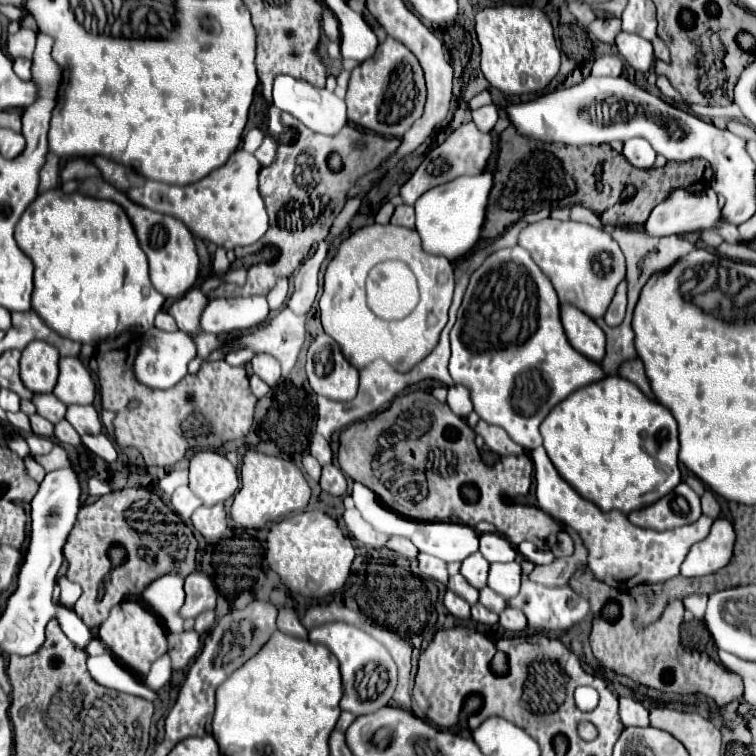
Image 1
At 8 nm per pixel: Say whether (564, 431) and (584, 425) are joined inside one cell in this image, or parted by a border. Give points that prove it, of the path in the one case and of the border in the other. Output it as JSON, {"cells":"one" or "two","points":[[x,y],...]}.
{"cells":"one","points":[[574,432]]}

